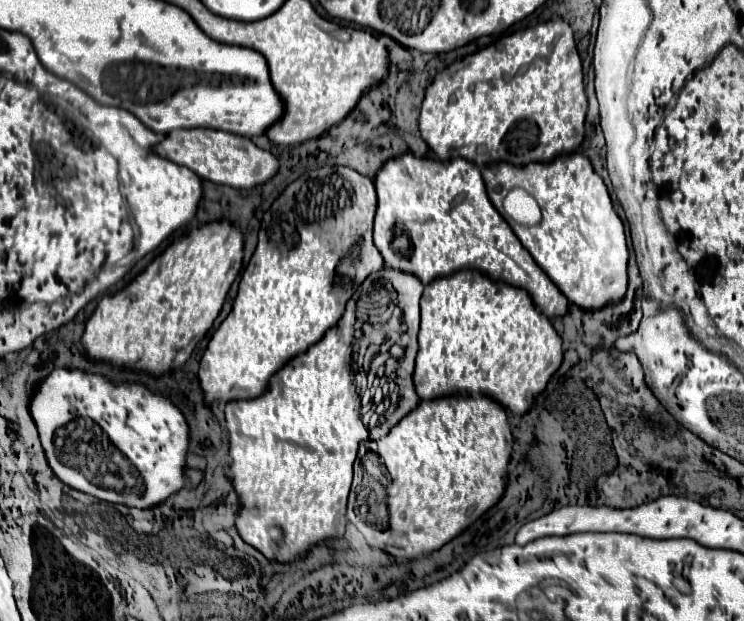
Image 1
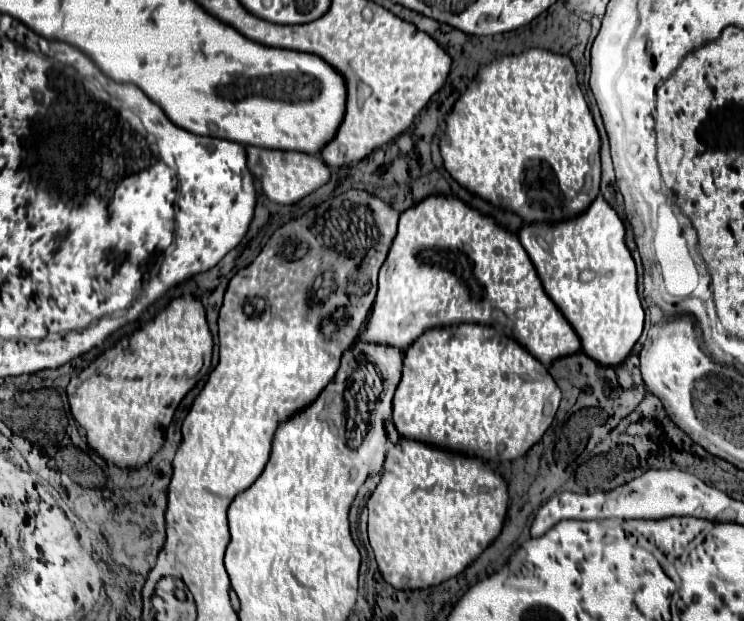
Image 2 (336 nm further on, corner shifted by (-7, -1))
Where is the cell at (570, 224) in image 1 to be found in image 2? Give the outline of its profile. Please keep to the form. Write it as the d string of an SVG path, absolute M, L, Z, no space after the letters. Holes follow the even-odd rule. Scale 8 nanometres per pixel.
M599 194L579 216L563 222L523 224L517 232L549 298L581 338L581 350L601 364L619 364L643 332L643 306L637 294L637 268L625 244L625 224ZM535 234L545 242L539 244Z

